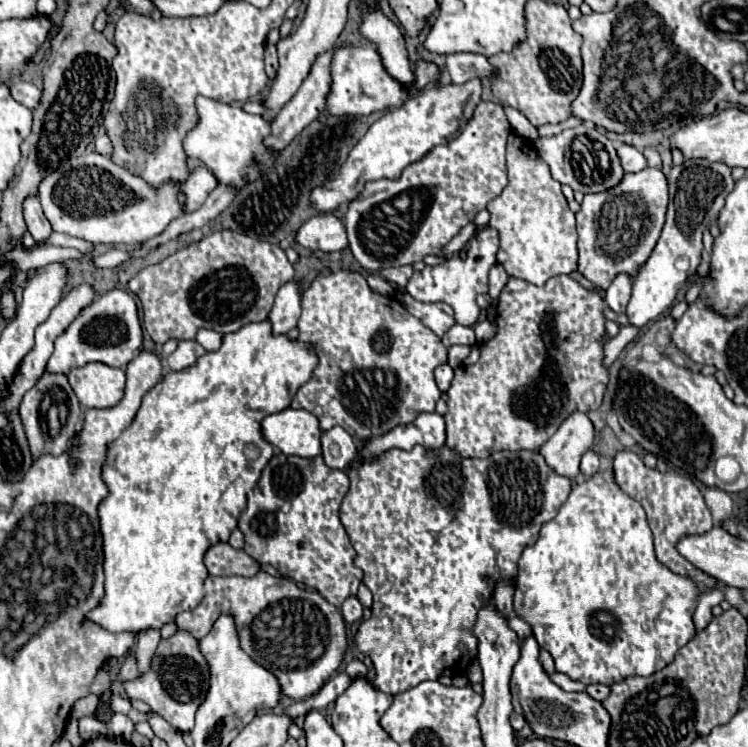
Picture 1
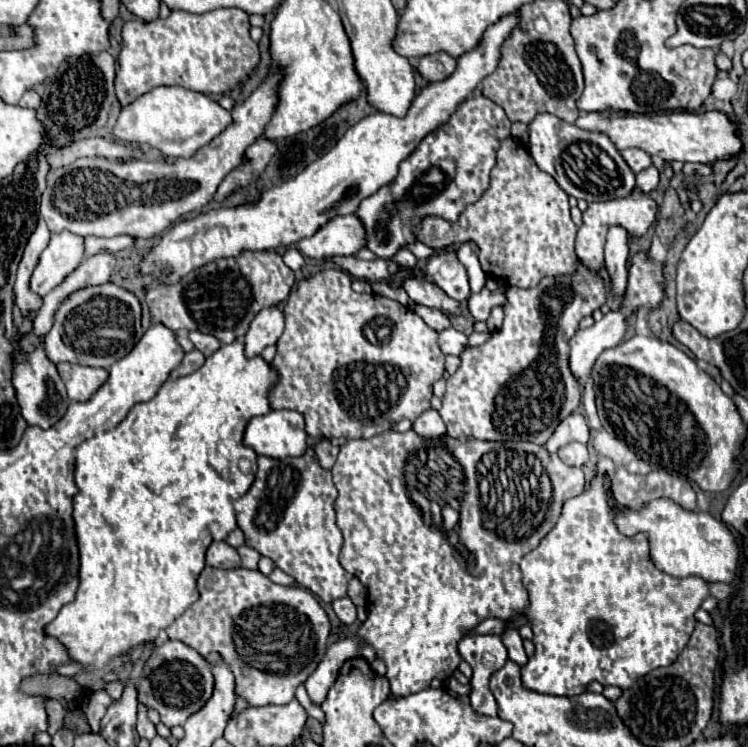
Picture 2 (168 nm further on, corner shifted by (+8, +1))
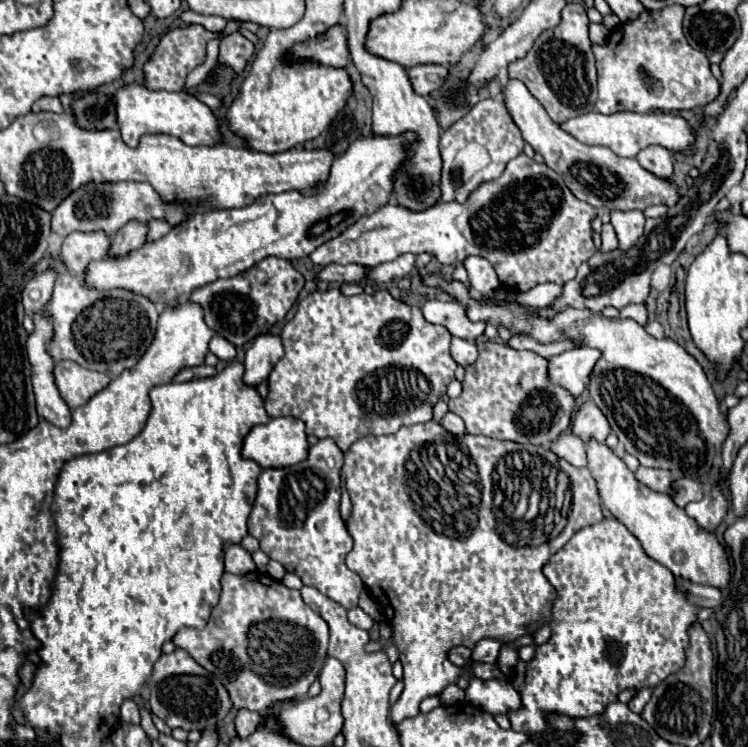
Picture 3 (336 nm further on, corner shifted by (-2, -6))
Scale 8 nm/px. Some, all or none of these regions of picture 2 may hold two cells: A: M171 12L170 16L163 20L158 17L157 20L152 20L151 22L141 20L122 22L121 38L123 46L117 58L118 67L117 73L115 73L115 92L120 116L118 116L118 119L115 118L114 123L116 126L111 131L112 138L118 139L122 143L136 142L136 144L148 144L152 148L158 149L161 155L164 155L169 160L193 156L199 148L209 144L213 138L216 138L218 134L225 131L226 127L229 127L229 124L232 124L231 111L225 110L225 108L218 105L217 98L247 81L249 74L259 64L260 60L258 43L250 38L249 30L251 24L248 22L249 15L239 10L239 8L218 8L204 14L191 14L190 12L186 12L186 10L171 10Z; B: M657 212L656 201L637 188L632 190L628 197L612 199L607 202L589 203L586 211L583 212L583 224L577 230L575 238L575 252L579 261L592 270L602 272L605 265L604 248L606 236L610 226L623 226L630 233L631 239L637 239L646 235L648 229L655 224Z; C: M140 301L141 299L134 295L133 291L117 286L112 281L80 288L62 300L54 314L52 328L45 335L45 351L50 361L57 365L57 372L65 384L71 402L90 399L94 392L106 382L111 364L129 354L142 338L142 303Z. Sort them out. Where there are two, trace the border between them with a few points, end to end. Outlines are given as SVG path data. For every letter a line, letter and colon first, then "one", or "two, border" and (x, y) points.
A: two, border (216, 98), (179, 85), (158, 85), (145, 91), (132, 101), (119, 106)
B: one
C: two, border (57, 365), (62, 361), (67, 361), (103, 367), (108, 371)

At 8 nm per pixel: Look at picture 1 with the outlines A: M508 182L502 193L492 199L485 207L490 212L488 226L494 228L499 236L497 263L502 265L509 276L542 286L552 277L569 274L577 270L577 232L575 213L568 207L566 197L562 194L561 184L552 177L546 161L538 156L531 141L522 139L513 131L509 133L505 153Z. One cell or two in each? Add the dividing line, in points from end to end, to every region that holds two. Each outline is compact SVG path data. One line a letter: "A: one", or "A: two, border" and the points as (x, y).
A: one

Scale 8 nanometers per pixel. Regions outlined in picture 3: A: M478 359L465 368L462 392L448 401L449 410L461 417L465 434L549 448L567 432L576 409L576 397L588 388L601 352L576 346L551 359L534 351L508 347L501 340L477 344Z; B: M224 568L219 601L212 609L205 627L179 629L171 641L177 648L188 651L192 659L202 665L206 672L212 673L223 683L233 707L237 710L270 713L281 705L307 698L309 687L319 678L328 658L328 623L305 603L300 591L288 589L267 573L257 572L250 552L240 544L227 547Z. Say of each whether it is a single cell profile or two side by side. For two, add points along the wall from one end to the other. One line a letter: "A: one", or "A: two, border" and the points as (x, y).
A: two, border (549, 360), (548, 371), (550, 377), (556, 383), (564, 386), (575, 397)
B: two, border (256, 571), (253, 570), (245, 574), (225, 572)

